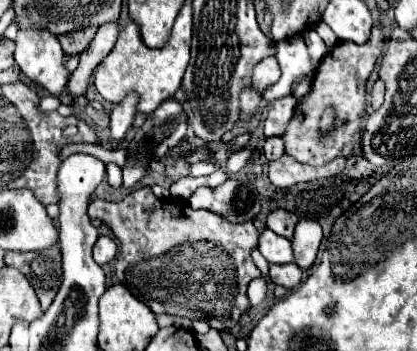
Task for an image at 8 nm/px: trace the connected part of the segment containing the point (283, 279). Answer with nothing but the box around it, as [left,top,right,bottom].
[271,263,303,289]

